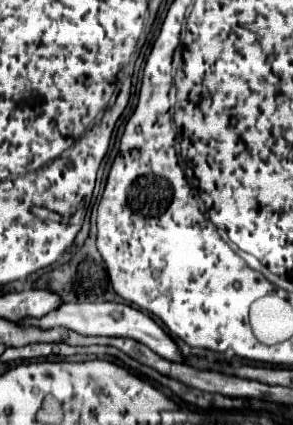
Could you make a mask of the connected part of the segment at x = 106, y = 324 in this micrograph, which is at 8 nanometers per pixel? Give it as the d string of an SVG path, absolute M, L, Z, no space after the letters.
M65 303L59 309L51 311L49 315L41 317L41 319L23 319L19 323L25 325L37 325L37 327L69 327L71 331L77 331L81 335L109 335L109 337L129 337L135 339L143 345L147 345L151 351L155 351L157 355L161 355L167 361L173 363L185 363L185 355L181 353L181 349L177 347L177 343L173 341L173 337L169 333L165 333L161 329L161 325L147 313L129 307L129 305L119 305L119 303Z

